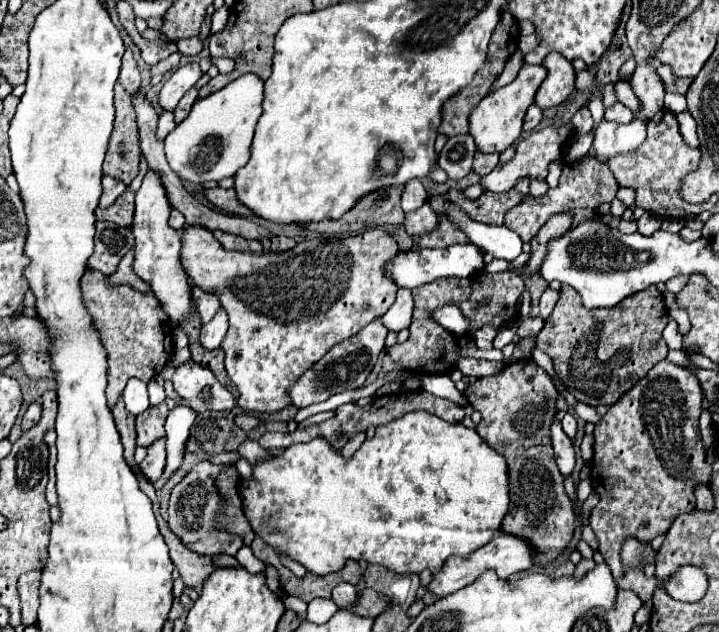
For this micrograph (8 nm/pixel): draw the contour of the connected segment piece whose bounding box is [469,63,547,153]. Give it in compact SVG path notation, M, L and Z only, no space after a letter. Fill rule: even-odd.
M523 63L517 79L495 93L489 93L469 115L469 133L477 143L477 149L483 153L503 153L513 141L519 139L523 117L535 101L535 93L547 77L547 69L543 65L529 65Z

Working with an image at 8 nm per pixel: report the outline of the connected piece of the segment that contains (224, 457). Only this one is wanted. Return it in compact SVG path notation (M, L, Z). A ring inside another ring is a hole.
M236 451L223 452L217 455L212 455L211 457L209 457L208 460L215 464L224 464L224 465L232 464L233 465L237 462L239 457L240 455Z

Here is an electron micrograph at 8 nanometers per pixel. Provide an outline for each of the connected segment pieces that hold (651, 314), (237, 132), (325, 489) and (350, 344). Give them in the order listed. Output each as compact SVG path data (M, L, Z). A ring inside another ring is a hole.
M563 285L557 305L537 337L537 347L553 359L557 377L577 401L593 407L601 403L611 405L629 391L637 379L647 375L655 363L665 359L669 351L661 337L665 325L667 309L655 285L629 295L629 299L623 299L621 305L613 309L597 311L587 311L579 293Z
M245 73L209 97L199 99L187 119L165 137L165 153L171 169L191 183L233 177L251 159L251 141L263 113L263 97L265 81L255 73Z
M425 411L407 413L401 419L387 423L385 427L377 427L375 437L371 441L365 441L355 457L351 461L343 461L339 451L333 451L325 439L313 439L309 443L295 443L285 449L283 455L269 457L261 461L257 467L253 467L253 479L241 481L241 499L245 503L245 517L249 519L253 531L263 537L269 545L273 545L277 551L287 553L291 559L299 561L303 567L317 575L327 575L333 571L339 571L345 565L345 559L363 559L367 563L377 563L387 567L393 573L421 573L429 569L431 573L441 571L443 563L449 557L469 557L477 549L489 543L499 531L505 515L509 513L509 469L503 455L499 455L493 447L489 447L475 429L467 429L461 423L447 423L441 417Z
M373 319L353 339L333 347L309 371L305 371L305 375L299 379L299 383L295 383L289 389L293 405L295 407L307 407L307 405L313 405L313 403L321 403L321 401L329 399L335 393L343 393L343 391L349 391L349 389L363 387L367 375L371 373L373 365L377 363L377 357L379 357L381 349L385 347L385 337L387 337L387 329L385 329L383 321Z

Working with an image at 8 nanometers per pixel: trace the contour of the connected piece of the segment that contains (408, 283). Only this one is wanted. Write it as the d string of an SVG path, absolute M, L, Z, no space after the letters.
M451 245L445 249L421 249L419 253L415 251L399 251L397 257L387 265L387 275L393 277L393 281L397 283L397 287L419 287L431 281L437 281L441 277L467 277L473 279L477 273L485 271L485 263L483 263L483 251L477 245Z

